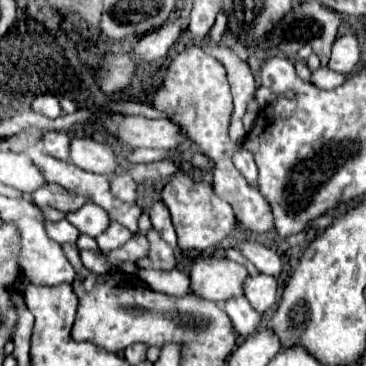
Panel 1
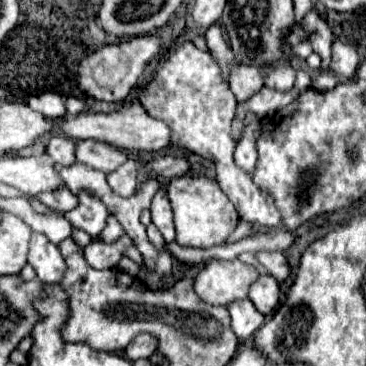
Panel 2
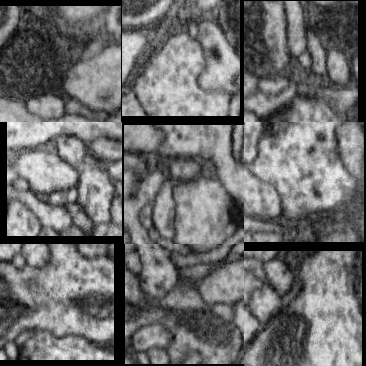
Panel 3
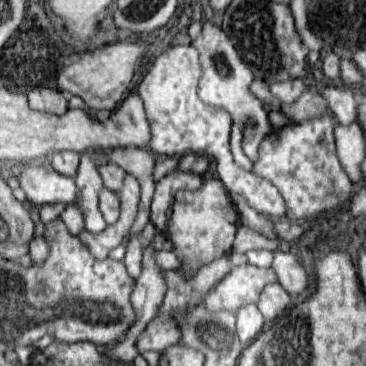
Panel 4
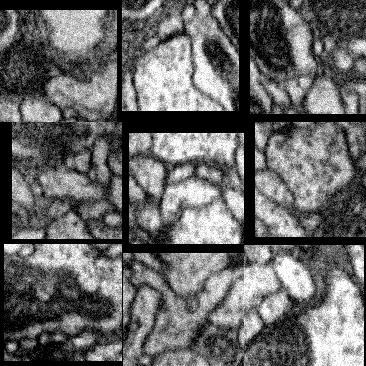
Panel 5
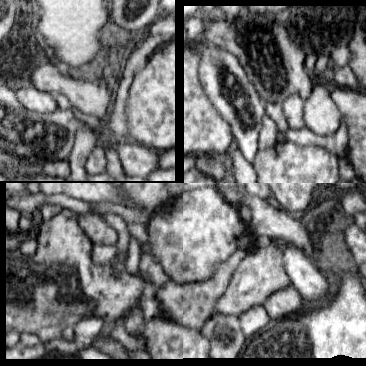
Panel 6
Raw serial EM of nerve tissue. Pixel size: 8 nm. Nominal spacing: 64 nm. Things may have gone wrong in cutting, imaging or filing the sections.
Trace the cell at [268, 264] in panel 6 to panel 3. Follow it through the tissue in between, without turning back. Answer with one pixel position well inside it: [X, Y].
[229, 282]

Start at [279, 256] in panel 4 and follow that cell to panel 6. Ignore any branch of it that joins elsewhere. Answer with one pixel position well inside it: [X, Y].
[303, 274]

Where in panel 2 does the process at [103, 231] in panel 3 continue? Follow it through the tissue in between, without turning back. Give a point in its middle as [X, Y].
[102, 256]

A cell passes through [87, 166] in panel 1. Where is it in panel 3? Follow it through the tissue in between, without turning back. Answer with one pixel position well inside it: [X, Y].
[106, 149]

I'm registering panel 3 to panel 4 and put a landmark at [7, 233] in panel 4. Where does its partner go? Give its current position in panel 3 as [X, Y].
[13, 225]

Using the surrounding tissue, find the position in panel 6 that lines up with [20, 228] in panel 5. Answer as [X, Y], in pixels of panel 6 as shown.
[13, 227]

